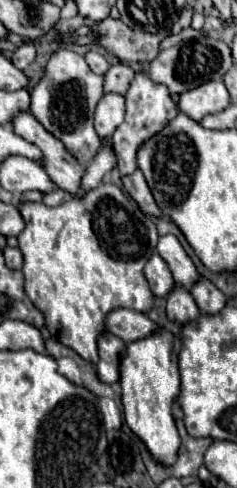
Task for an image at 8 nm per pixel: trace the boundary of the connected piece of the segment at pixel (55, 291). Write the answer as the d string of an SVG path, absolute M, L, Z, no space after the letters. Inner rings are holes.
M103 182L83 198L73 198L59 206L45 206L41 202L17 202L25 220L25 230L17 236L23 254L25 294L43 314L45 326L55 340L73 348L81 358L95 364L95 338L105 330L105 316L115 308L131 308L147 312L153 294L143 278L143 266L155 252L159 234L153 220L139 210L139 206L115 184Z

